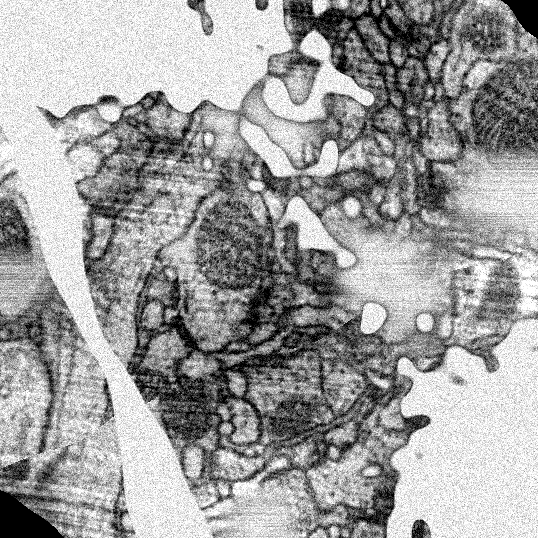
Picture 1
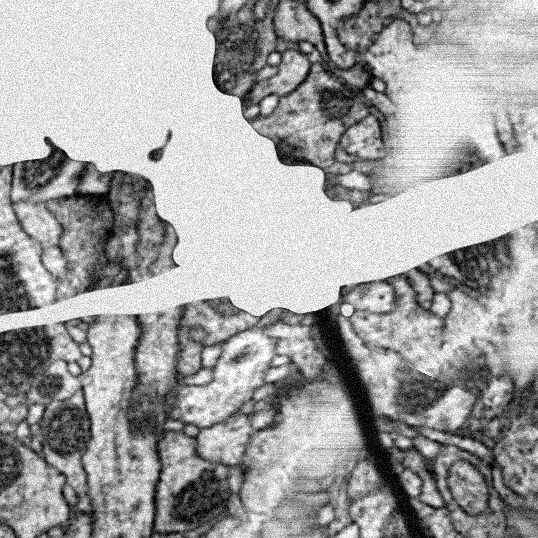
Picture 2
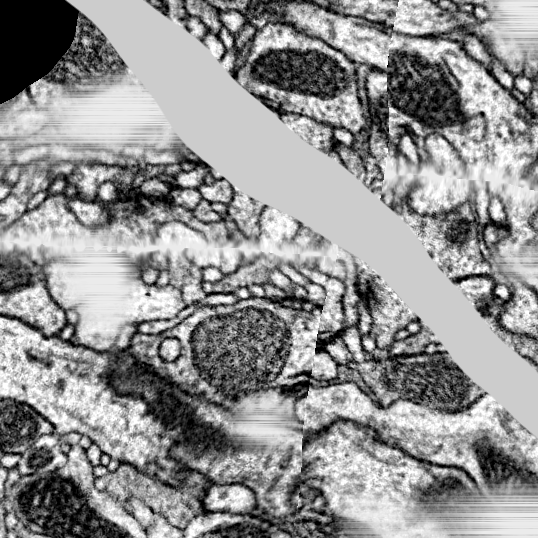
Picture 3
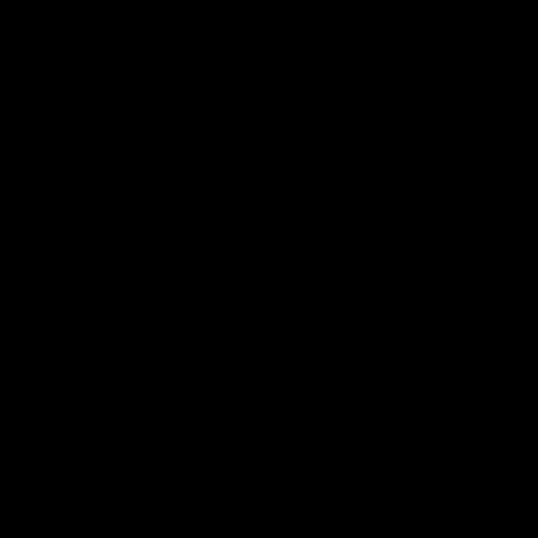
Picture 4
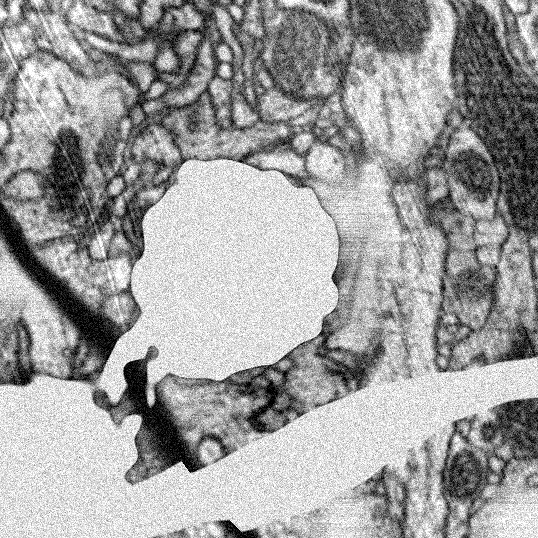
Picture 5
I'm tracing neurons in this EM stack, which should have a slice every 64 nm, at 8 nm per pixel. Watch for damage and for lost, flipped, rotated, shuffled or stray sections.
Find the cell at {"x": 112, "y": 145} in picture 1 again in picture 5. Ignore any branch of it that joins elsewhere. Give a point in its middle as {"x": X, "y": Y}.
{"x": 487, "y": 256}

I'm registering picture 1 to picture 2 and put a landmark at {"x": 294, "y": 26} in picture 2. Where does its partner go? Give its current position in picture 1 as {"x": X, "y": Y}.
{"x": 230, "y": 462}

